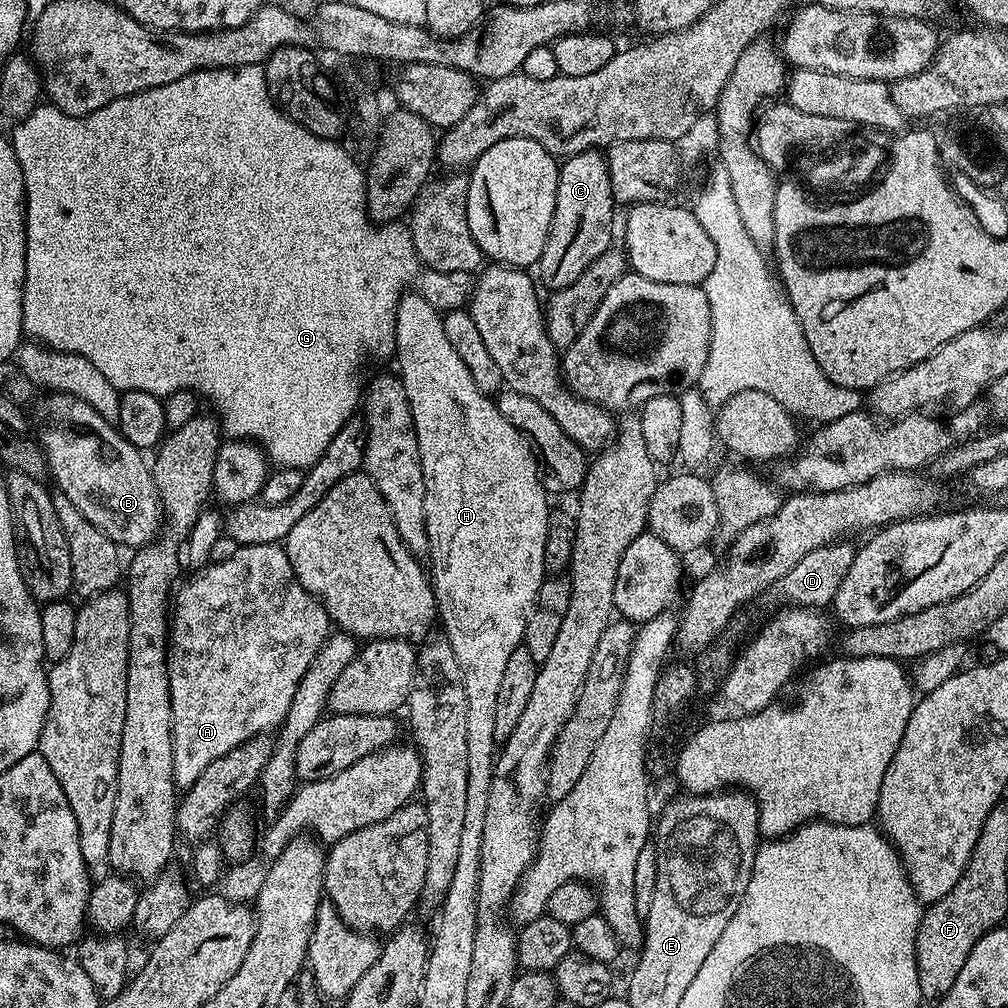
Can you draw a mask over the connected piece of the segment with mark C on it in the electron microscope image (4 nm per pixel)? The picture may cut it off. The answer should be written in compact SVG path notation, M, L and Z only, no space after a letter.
M600 150L579 152L567 157L559 165L558 190L554 218L542 258L538 265L538 280L548 290L570 286L603 252L613 247L612 240L612 187L605 153Z

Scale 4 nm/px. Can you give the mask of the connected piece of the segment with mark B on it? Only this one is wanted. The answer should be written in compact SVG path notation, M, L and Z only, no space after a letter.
M49 391L45 396L45 400L36 408L34 436L44 450L44 457L48 459L48 471L51 479L56 479L55 487L64 492L74 506L78 506L86 522L94 522L94 526L98 526L98 530L102 530L102 534L106 534L106 538L118 546L124 547L125 544L129 550L135 550L152 543L162 527L162 509L149 461L144 461L145 453L135 448L120 433L119 427L106 422L86 401L62 392Z

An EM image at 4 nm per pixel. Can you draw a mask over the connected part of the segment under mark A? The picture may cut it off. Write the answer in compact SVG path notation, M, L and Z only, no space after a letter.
M245 544L232 551L236 552L230 553L225 560L218 561L217 559L192 574L196 576L190 577L188 584L182 585L181 583L175 589L174 603L170 608L168 677L170 678L170 706L172 707L174 782L177 789L180 790L187 790L196 781L198 774L202 774L202 770L210 766L210 762L230 754L230 750L241 748L250 738L271 733L284 723L286 714L290 710L290 702L294 702L294 690L298 690L298 682L302 682L310 662L314 662L314 654L318 654L318 650L330 635L327 608L317 596L312 596L300 585L290 566L288 553L280 544Z

